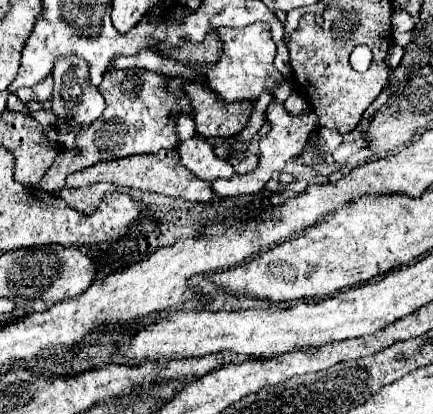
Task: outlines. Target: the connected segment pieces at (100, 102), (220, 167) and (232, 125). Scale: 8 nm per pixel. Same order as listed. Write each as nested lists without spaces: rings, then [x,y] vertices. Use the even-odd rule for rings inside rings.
[[[66,54],[64,58],[58,58],[54,70],[52,70],[52,78],[54,78],[54,92],[52,92],[52,112],[56,116],[62,118],[74,118],[74,126],[66,126],[66,124],[58,124],[58,130],[68,134],[68,132],[76,132],[82,126],[92,124],[104,110],[104,98],[98,92],[96,86],[92,86],[90,78],[88,78],[88,62],[84,62],[82,58],[76,58],[76,54]]]
[[[190,138],[178,146],[180,164],[204,182],[214,182],[216,178],[232,178],[234,170],[230,162],[214,156],[212,146],[202,138]]]
[[[196,82],[186,86],[186,94],[196,112],[196,132],[202,138],[234,136],[242,132],[250,122],[254,110],[252,102],[220,102],[216,94],[208,90],[208,86]]]

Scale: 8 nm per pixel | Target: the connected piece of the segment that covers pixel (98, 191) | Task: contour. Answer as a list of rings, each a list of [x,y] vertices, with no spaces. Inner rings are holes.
[[[92,184],[92,186],[84,186],[84,188],[62,188],[60,192],[56,192],[56,196],[64,198],[66,204],[74,210],[80,210],[82,214],[92,214],[96,210],[96,206],[100,204],[100,200],[104,198],[106,192],[126,192],[130,196],[134,196],[136,200],[142,200],[142,192],[140,190],[124,190],[122,186],[114,186],[114,184]]]

